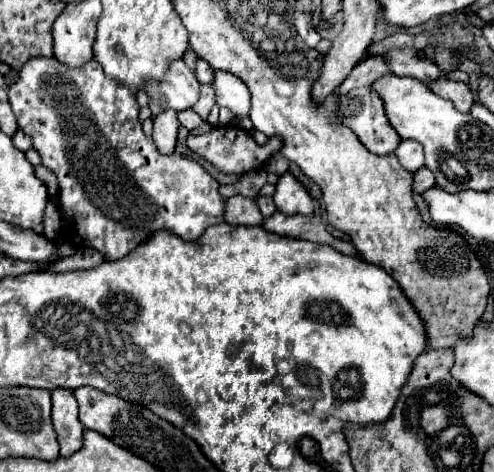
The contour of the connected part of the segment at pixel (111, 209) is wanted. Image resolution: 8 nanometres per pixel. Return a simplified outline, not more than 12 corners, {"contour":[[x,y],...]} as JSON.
{"contour":[[30,58],[8,90],[106,260],[224,222],[218,182],[160,154],[96,60]]}

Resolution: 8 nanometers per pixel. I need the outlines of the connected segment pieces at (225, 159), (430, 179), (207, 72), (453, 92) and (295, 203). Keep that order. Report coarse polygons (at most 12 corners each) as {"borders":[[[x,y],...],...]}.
{"borders":[[[214,126],[186,144],[226,174],[258,170],[280,138],[260,146],[240,126]],[[426,166],[414,174],[412,190],[424,194],[436,184]],[[202,58],[196,60],[196,78],[212,82],[214,70]],[[440,78],[430,90],[470,112],[476,94],[464,82]],[[290,172],[280,174],[274,202],[286,216],[314,214],[314,200]]]}

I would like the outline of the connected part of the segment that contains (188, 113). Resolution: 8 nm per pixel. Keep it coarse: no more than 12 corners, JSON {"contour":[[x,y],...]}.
{"contour":[[182,110],[178,120],[188,130],[204,122],[194,110]]}

